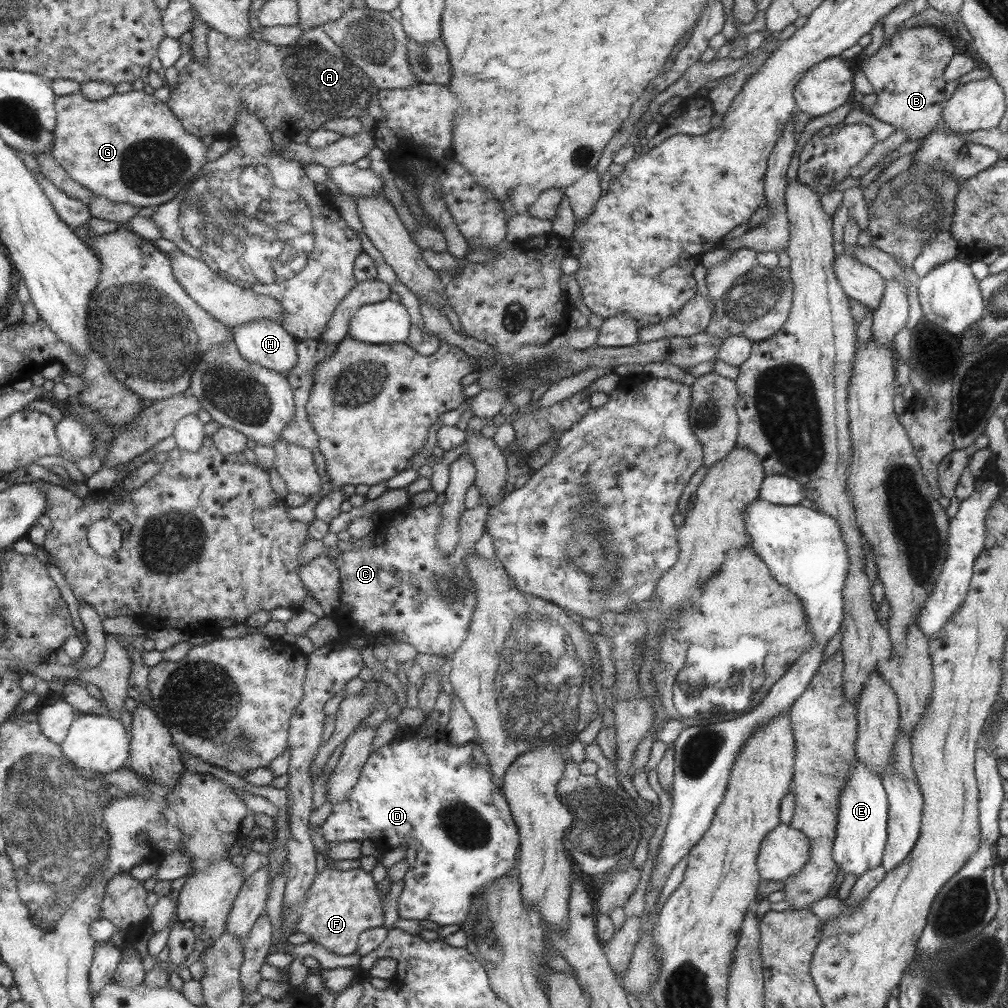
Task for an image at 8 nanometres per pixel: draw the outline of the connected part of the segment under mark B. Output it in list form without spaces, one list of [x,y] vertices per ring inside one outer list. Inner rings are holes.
[[[926,24],[925,26],[914,26],[906,28],[900,25],[896,34],[890,38],[892,42],[885,42],[884,46],[860,62],[860,70],[874,88],[876,103],[871,106],[871,114],[874,118],[891,124],[895,130],[905,130],[908,140],[918,140],[927,137],[940,123],[942,116],[942,100],[944,100],[944,88],[946,79],[944,77],[946,67],[953,60],[956,48],[944,30],[936,30],[936,26]]]

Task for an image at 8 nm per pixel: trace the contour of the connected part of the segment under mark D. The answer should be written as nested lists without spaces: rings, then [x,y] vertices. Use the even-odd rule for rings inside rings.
[[[416,730],[407,731],[406,735],[401,738],[392,739],[386,745],[374,751],[369,759],[365,762],[365,768],[361,772],[361,778],[358,779],[356,786],[350,793],[350,796],[344,801],[333,805],[333,809],[325,823],[319,826],[318,830],[320,836],[329,842],[344,842],[348,840],[363,841],[368,839],[374,842],[386,842],[388,846],[397,847],[400,844],[408,844],[408,852],[405,858],[409,864],[408,871],[404,879],[399,885],[401,893],[398,900],[398,915],[403,920],[431,920],[432,922],[444,926],[461,926],[466,922],[466,916],[470,914],[471,909],[478,900],[482,900],[486,894],[486,890],[490,888],[490,884],[504,880],[506,876],[510,876],[510,872],[517,868],[518,854],[519,854],[519,832],[511,815],[508,800],[505,799],[504,793],[500,789],[500,785],[496,785],[493,780],[492,769],[489,768],[488,756],[485,755],[484,749],[478,746],[478,742],[466,743],[466,750],[464,746],[456,745],[450,746],[446,742],[438,742],[434,744],[434,740],[427,736],[421,738],[417,736]],[[473,758],[478,767],[471,767],[469,760]]]

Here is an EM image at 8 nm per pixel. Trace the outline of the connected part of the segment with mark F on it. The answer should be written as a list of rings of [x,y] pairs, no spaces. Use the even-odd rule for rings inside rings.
[[[328,858],[321,874],[316,874],[314,883],[306,895],[306,901],[298,903],[296,909],[282,910],[282,917],[298,916],[296,932],[312,937],[311,941],[324,946],[334,954],[348,956],[357,953],[359,937],[364,930],[382,927],[385,924],[385,910],[381,892],[372,874],[362,868],[340,871],[330,868]]]

